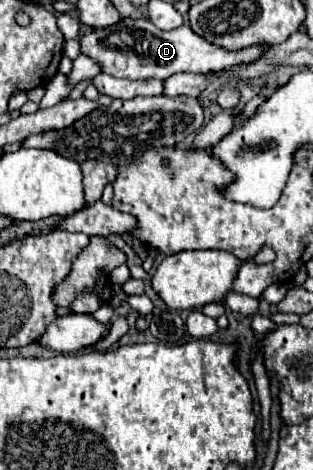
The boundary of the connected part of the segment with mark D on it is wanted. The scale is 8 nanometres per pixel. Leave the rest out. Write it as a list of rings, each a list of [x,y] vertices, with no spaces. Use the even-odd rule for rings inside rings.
[[[125,17],[119,25],[111,25],[107,29],[93,29],[89,33],[81,33],[77,37],[81,43],[81,53],[91,57],[103,73],[123,79],[167,79],[175,73],[215,73],[235,63],[255,61],[267,45],[255,45],[241,51],[225,51],[203,37],[195,35],[187,25],[179,29],[163,31],[157,29],[149,19],[131,19]]]

